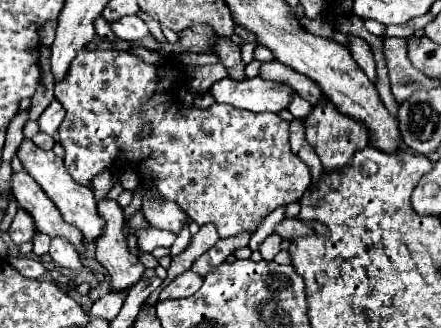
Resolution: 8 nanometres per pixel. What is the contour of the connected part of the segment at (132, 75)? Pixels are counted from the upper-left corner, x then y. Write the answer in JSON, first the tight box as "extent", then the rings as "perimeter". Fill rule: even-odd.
{"extent":[55,49,311,239],"perimeter":[[[95,49],[95,51],[79,51],[79,55],[71,61],[71,67],[65,75],[65,79],[61,79],[59,83],[55,83],[55,99],[65,107],[67,115],[59,127],[59,137],[61,137],[61,145],[65,147],[65,167],[69,171],[69,175],[81,183],[81,185],[87,185],[87,189],[93,191],[93,177],[111,169],[113,163],[117,163],[117,159],[121,159],[125,155],[125,167],[131,167],[131,171],[137,173],[139,181],[141,183],[147,183],[147,179],[155,185],[157,193],[163,197],[163,199],[169,199],[169,201],[175,201],[181,209],[187,211],[189,219],[199,223],[199,225],[205,225],[205,223],[213,223],[217,227],[217,233],[221,239],[227,239],[227,237],[235,237],[243,231],[247,233],[255,233],[257,227],[261,225],[261,221],[271,213],[275,211],[277,207],[283,207],[283,205],[289,205],[289,203],[295,203],[303,197],[305,189],[311,185],[311,173],[307,169],[307,165],[297,157],[293,155],[291,147],[289,147],[289,123],[283,121],[276,113],[264,112],[264,113],[251,113],[251,111],[235,109],[231,105],[221,105],[221,103],[213,103],[209,109],[197,109],[197,107],[183,107],[183,103],[179,101],[177,93],[183,86],[181,83],[172,83],[167,78],[166,74],[171,70],[171,63],[165,63],[165,65],[149,65],[145,63],[139,55],[133,55],[131,51],[101,51],[101,49]],[[149,123],[151,125],[151,133],[143,139],[143,125]]]}

